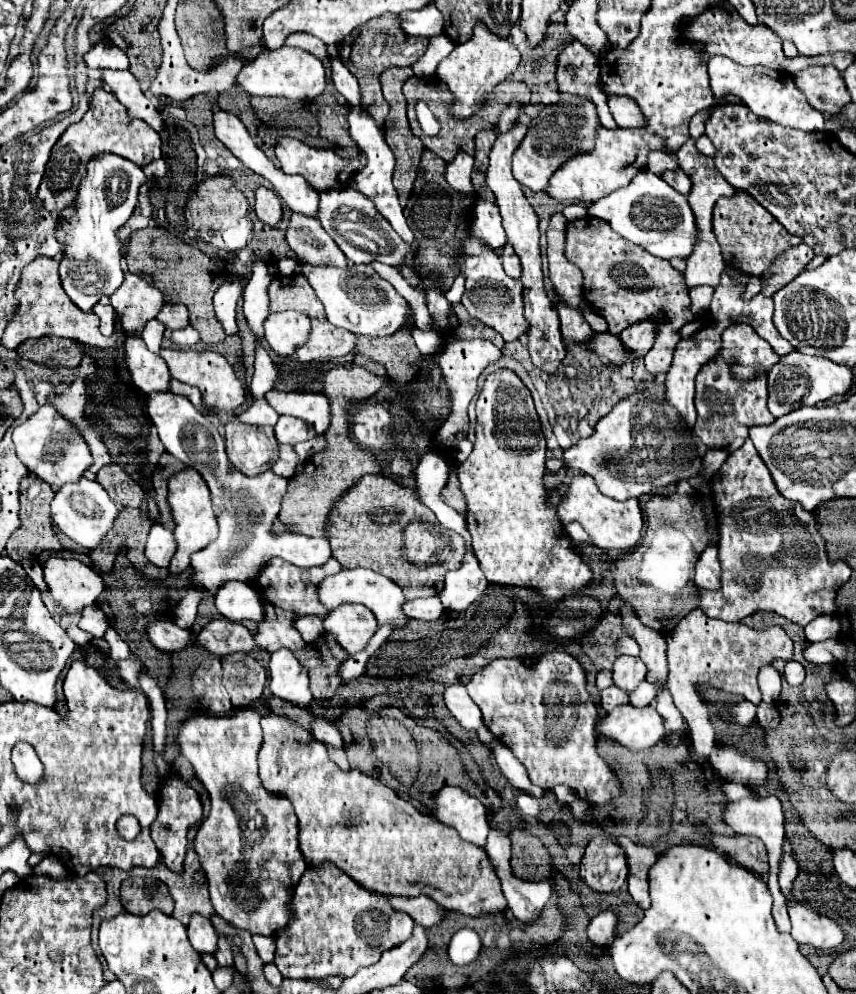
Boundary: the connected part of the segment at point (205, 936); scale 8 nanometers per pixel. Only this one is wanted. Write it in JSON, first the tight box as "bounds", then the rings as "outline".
{"bounds":[188,914,218,954],"outline":[[[192,914],[192,920],[188,924],[188,938],[194,950],[198,950],[200,954],[214,954],[214,950],[218,948],[218,932],[206,916]]]}

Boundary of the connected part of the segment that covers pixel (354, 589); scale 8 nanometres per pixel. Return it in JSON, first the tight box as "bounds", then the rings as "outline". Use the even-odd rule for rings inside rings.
{"bounds":[318,568,410,630],"outline":[[[344,568],[334,576],[326,576],[320,582],[318,590],[320,590],[320,600],[328,610],[332,610],[334,606],[338,606],[342,602],[358,602],[358,604],[364,604],[368,610],[372,610],[372,614],[376,616],[376,620],[380,624],[390,624],[394,630],[404,628],[410,622],[410,618],[406,618],[406,614],[402,614],[402,606],[406,602],[402,588],[398,588],[392,580],[388,580],[386,576],[376,574],[372,570],[362,570],[362,568],[346,570]]]}

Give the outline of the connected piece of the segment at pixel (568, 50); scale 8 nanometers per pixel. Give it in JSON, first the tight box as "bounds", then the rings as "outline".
{"bounds":[556,40,618,129],"outline":[[[570,40],[562,46],[558,60],[556,60],[556,82],[558,82],[558,92],[560,94],[578,94],[586,96],[596,102],[600,122],[609,129],[618,128],[614,122],[608,104],[606,104],[606,94],[598,90],[598,76],[600,76],[600,66],[598,58],[584,48],[578,40]]]}

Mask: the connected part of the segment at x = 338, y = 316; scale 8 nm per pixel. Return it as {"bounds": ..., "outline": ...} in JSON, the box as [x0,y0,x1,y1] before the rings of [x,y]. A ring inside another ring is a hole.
{"bounds":[298,264,408,336],"outline":[[[302,264],[298,272],[306,274],[318,300],[326,308],[326,318],[338,328],[364,336],[388,336],[406,322],[408,302],[394,290],[392,284],[382,280],[366,264],[350,268],[326,268]],[[382,294],[390,294],[390,298],[382,298]]]}

